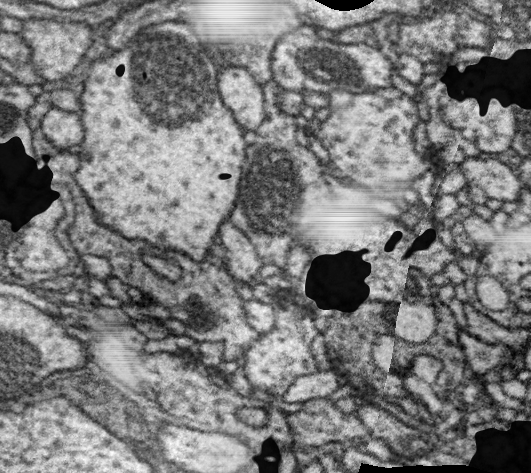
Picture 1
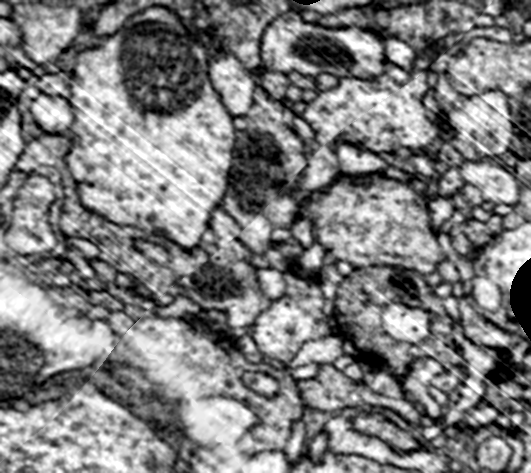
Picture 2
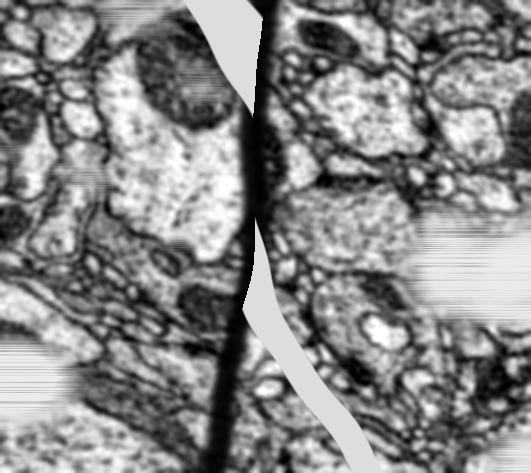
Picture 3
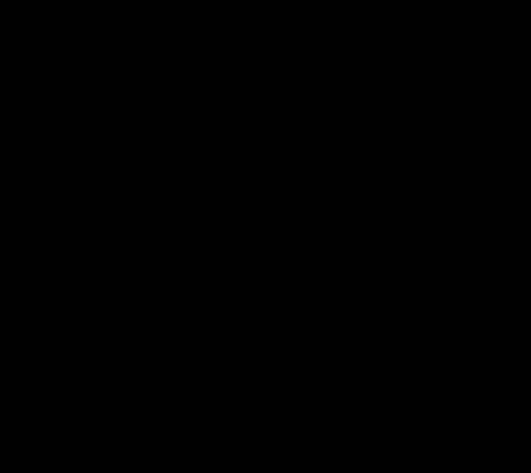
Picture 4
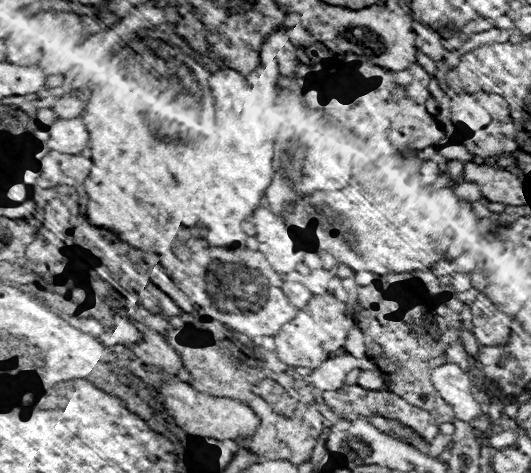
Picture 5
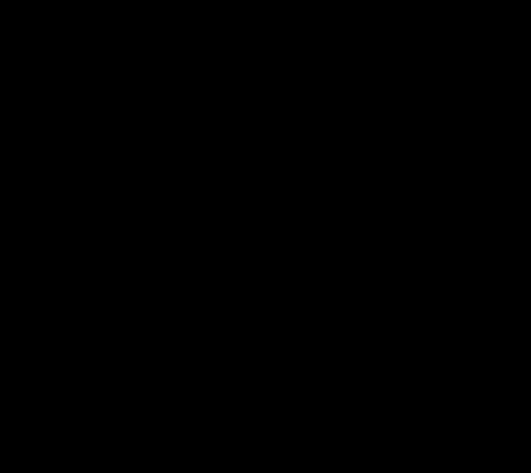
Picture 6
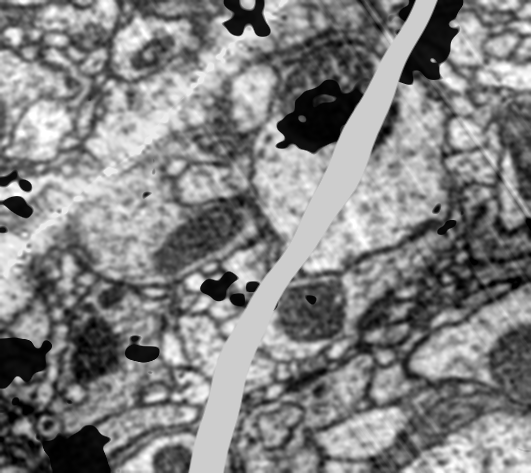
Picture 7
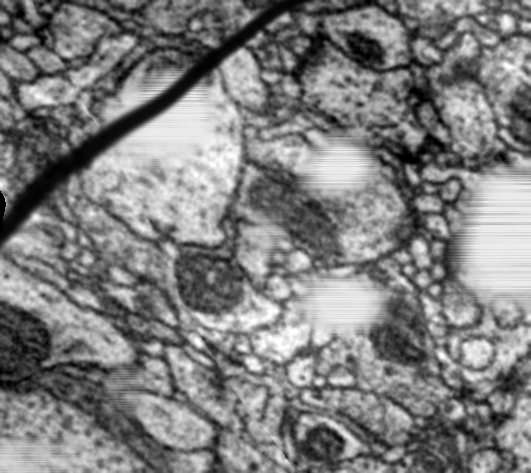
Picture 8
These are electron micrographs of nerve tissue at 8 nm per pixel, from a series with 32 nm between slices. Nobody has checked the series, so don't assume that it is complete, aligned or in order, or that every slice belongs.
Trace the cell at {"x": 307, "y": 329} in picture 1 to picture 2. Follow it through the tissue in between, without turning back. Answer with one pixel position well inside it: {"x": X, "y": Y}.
{"x": 300, "y": 317}

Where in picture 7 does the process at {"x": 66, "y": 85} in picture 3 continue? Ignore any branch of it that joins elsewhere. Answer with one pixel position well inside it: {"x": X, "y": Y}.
{"x": 464, "y": 107}

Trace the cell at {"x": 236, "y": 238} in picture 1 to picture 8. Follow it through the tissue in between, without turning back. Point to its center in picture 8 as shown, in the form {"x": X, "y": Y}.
{"x": 254, "y": 246}

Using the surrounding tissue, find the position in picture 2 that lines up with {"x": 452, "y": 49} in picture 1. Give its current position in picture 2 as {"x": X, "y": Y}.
{"x": 441, "y": 33}

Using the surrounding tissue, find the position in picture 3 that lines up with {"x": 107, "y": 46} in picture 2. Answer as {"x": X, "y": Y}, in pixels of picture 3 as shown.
{"x": 123, "y": 50}

